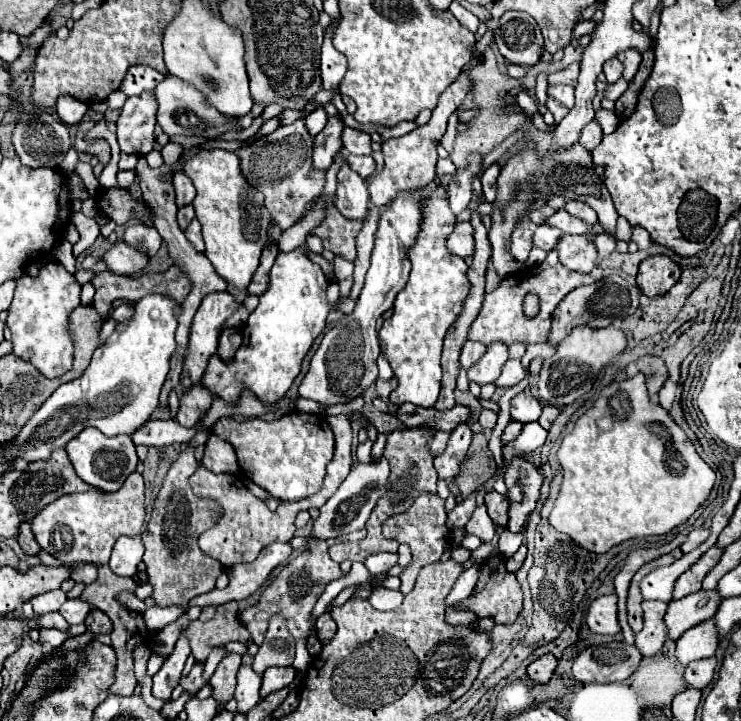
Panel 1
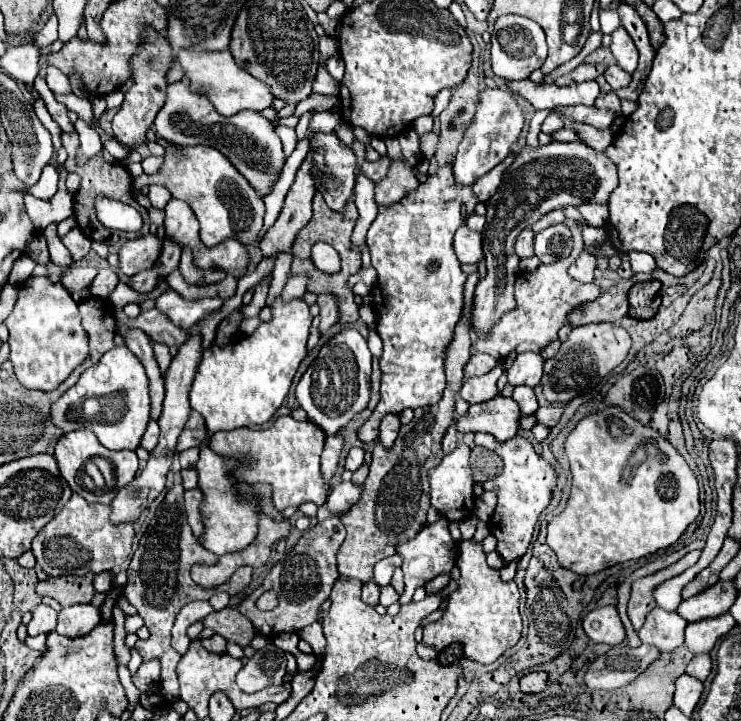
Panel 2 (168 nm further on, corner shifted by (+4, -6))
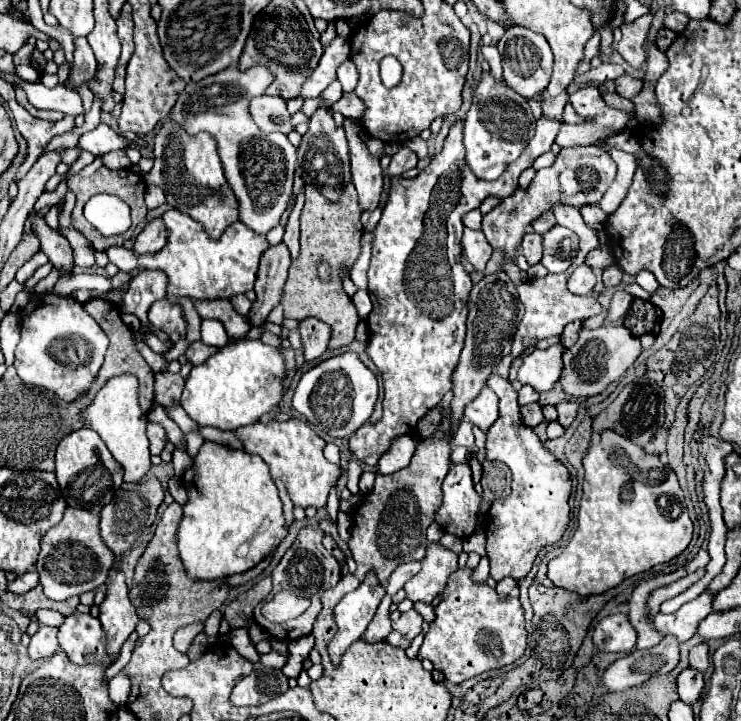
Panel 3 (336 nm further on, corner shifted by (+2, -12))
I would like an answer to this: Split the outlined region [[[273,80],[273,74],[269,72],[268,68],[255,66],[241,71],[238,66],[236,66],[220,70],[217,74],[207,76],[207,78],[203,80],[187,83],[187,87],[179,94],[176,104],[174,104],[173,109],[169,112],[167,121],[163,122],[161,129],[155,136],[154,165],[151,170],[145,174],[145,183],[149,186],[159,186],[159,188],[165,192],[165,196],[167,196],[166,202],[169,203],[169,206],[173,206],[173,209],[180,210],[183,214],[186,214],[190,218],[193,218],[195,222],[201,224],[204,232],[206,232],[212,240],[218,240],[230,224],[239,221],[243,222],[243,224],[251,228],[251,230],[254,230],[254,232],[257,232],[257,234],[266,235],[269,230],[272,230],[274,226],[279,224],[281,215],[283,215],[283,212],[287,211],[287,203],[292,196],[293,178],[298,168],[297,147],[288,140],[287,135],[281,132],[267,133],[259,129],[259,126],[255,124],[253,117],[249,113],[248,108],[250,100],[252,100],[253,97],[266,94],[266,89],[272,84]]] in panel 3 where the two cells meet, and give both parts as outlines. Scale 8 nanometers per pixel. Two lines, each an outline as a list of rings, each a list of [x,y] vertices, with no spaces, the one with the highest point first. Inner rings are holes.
[[[238,66],[225,68],[203,80],[187,83],[167,117],[167,122],[174,123],[191,137],[201,132],[213,137],[227,181],[238,195],[240,221],[263,235],[277,226],[281,215],[287,211],[298,168],[297,147],[287,135],[262,131],[249,113],[250,100],[265,95],[273,80],[273,74],[262,66],[245,71]]]
[[[165,121],[154,140],[154,165],[145,174],[145,183],[159,186],[169,206],[193,218],[212,240],[218,240],[230,224],[240,221],[240,205],[225,176],[213,137],[205,132],[191,137],[174,123]]]

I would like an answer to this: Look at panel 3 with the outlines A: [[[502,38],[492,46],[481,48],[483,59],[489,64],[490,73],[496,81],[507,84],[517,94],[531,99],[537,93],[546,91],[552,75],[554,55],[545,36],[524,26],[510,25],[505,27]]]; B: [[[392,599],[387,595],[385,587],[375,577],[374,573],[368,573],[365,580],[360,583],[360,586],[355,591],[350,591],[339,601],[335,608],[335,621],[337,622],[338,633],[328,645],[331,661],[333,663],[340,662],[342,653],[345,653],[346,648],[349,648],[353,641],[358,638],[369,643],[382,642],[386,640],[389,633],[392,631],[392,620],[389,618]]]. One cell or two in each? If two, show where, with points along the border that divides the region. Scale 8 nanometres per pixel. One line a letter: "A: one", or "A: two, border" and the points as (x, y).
A: two, border (495, 44), (501, 58), (501, 73), (504, 82)
B: two, border (386, 593), (380, 599), (362, 636)

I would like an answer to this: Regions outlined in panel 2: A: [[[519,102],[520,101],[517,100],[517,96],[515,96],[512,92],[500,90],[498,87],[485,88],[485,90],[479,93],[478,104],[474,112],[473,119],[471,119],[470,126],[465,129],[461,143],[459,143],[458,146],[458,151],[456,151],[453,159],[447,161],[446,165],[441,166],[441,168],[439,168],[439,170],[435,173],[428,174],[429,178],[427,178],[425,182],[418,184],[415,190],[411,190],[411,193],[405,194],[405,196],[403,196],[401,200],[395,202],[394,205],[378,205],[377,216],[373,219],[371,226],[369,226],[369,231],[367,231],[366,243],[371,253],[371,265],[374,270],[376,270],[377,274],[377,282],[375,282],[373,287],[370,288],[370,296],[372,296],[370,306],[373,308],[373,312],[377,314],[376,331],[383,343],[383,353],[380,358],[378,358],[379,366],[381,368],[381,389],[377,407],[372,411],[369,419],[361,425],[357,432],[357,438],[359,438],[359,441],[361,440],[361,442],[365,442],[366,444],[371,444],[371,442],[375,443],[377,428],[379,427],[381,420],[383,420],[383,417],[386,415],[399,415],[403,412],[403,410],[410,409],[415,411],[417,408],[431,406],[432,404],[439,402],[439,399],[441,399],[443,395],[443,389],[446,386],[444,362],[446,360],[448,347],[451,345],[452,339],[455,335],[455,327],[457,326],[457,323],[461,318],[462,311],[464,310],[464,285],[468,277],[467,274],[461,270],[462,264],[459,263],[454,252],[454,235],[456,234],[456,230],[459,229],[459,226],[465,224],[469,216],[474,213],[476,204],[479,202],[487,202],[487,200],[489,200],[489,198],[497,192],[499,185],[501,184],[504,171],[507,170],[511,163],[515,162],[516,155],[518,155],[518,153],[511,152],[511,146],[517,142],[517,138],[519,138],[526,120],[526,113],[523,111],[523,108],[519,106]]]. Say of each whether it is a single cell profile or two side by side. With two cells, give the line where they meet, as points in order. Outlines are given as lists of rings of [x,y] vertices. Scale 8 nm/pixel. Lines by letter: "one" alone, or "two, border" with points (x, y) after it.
A: two, border (510, 151), (492, 169), (468, 185), (459, 185), (455, 182), (451, 168), (452, 159)

